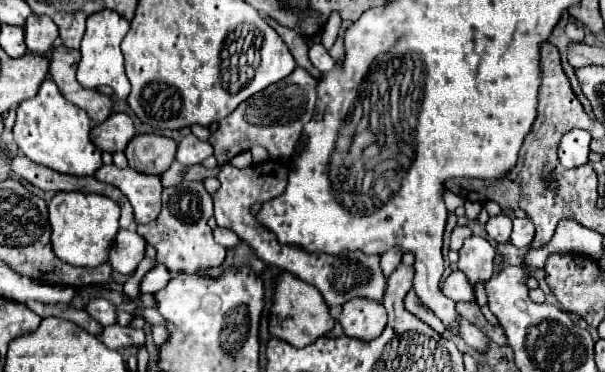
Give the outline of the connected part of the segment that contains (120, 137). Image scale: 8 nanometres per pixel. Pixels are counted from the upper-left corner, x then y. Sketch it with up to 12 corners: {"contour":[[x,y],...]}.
{"contour":[[127,114],[93,126],[91,142],[107,152],[125,150],[135,136]]}

